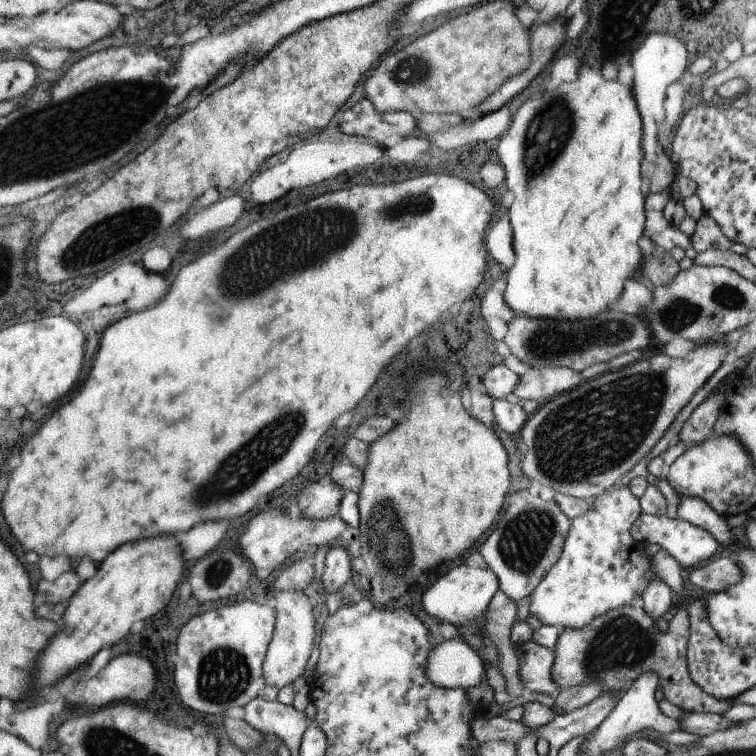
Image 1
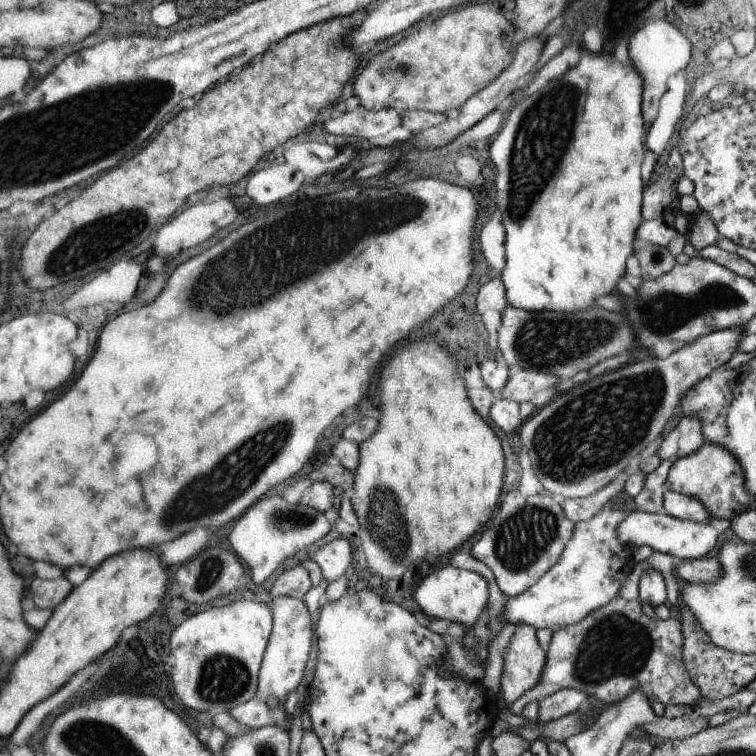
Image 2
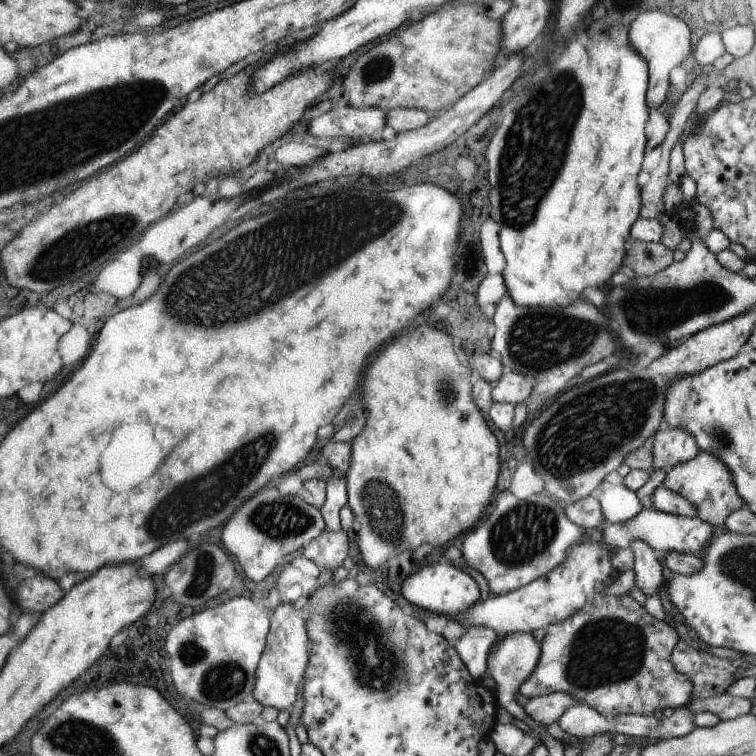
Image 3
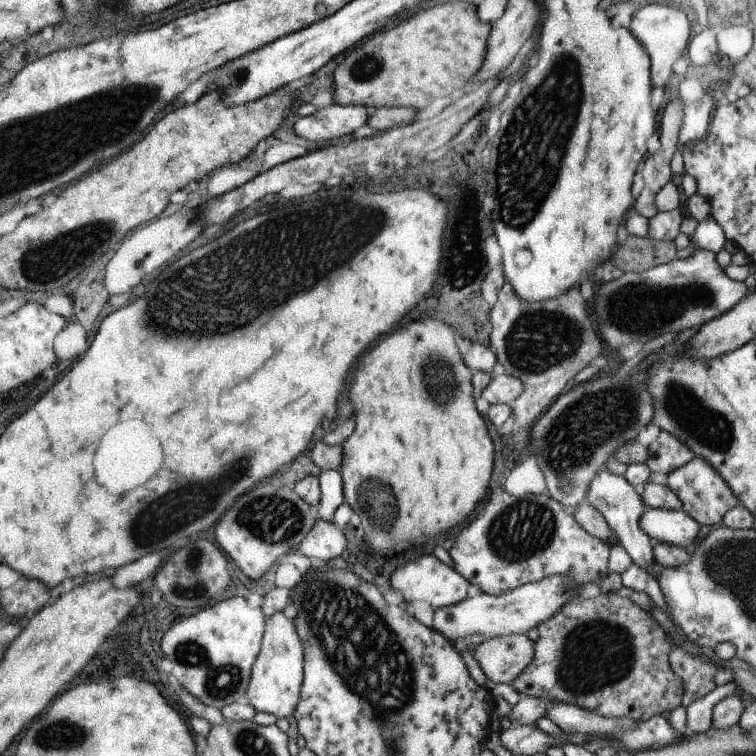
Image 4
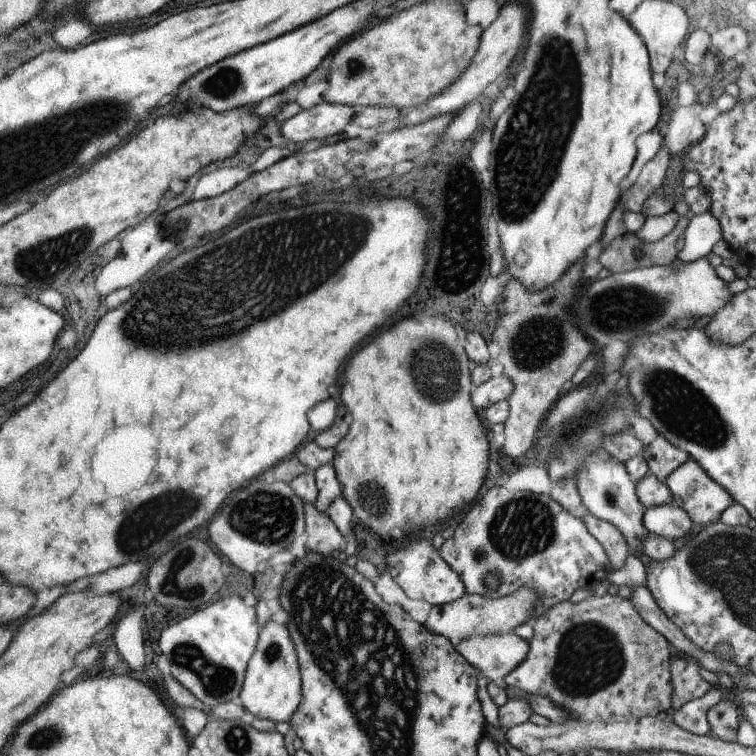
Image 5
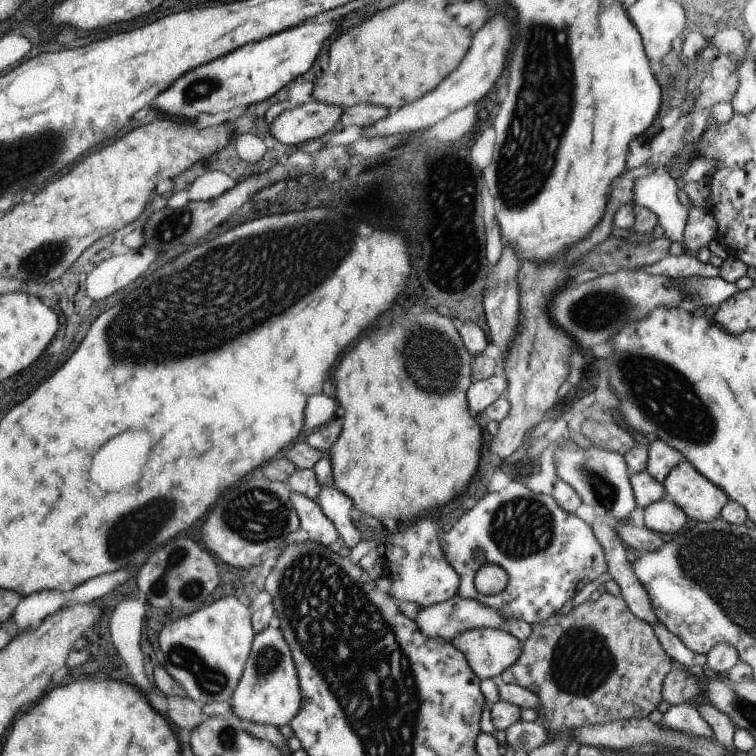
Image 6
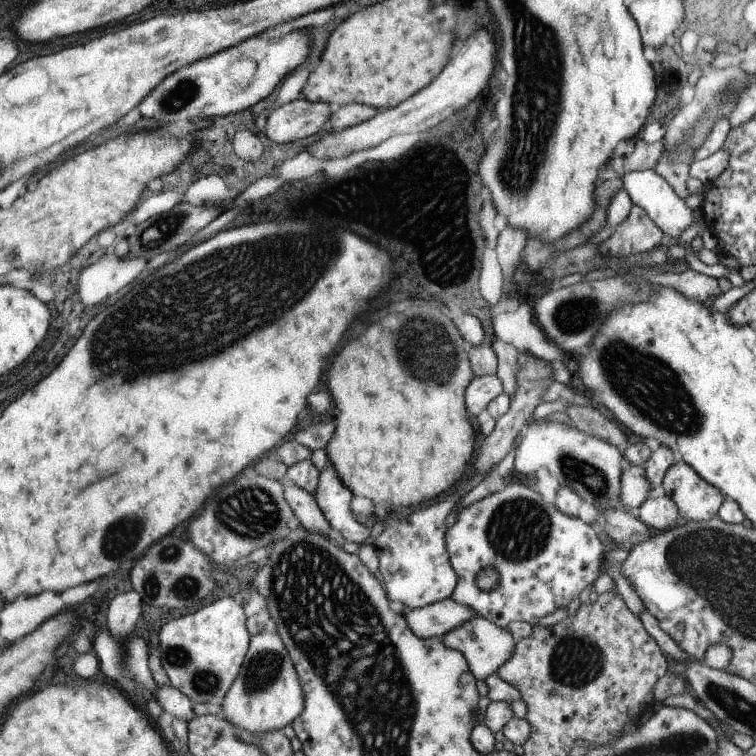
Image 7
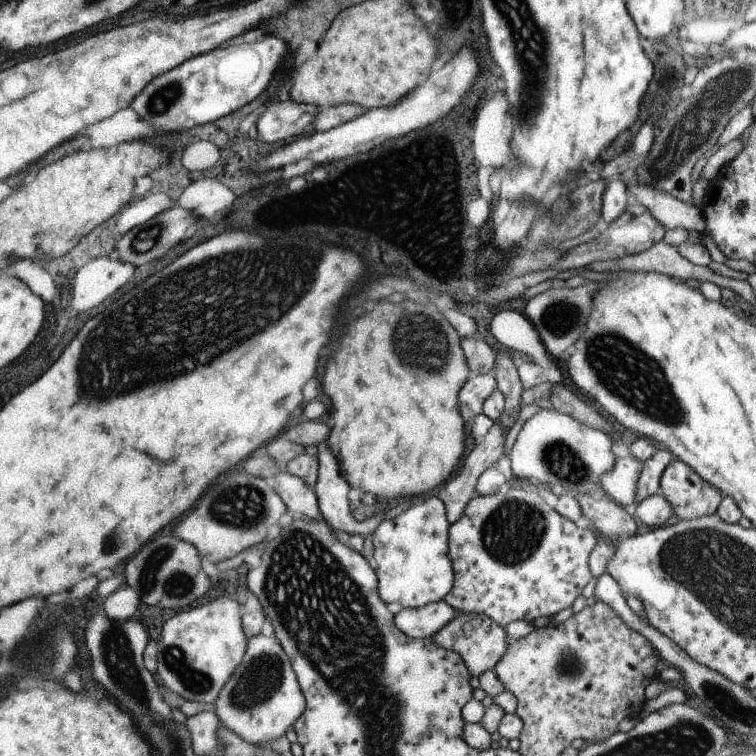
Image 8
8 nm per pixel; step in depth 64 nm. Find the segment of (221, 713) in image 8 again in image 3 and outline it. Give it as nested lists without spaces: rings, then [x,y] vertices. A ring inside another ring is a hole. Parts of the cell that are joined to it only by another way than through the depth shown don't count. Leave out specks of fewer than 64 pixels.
[[[279,604],[269,618],[269,632],[265,638],[265,648],[261,652],[261,658],[255,668],[255,682],[253,682],[253,692],[251,698],[259,702],[263,708],[275,708],[277,712],[289,712],[297,692],[299,684],[303,684],[305,668],[309,662],[307,656],[307,630],[305,630],[305,620],[303,620],[305,610],[293,610],[293,604]]]

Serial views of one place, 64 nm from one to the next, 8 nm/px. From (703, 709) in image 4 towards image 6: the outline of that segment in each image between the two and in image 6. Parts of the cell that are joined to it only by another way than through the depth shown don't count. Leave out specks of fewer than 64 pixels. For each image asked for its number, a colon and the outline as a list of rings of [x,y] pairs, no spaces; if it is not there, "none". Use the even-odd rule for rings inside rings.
5: [[[711,686],[705,696],[683,704],[677,712],[671,710],[669,716],[671,716],[673,724],[677,724],[679,728],[683,728],[683,730],[687,730],[695,736],[707,736],[707,734],[711,734],[709,720],[707,720],[707,710],[713,708],[717,702],[721,702],[723,694],[725,692],[719,686]]]
6: [[[679,704],[679,706],[665,706],[661,710],[661,720],[657,722],[659,730],[667,730],[675,732],[675,734],[683,734],[687,738],[703,738],[703,740],[713,740],[713,730],[709,728],[709,724],[701,718],[701,714],[687,704]]]

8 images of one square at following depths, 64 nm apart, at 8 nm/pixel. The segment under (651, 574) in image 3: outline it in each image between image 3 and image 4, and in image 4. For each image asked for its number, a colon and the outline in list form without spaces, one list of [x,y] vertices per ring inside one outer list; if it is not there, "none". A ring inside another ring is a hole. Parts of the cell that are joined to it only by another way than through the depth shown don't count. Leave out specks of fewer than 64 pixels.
4: [[[601,468],[593,476],[593,480],[589,482],[583,498],[605,518],[607,526],[613,530],[615,538],[627,550],[627,554],[633,560],[633,564],[637,564],[645,572],[653,574],[653,570],[655,570],[655,564],[653,564],[653,546],[651,546],[653,542],[651,542],[651,538],[647,534],[643,534],[643,530],[639,526],[639,518],[645,512],[645,504],[641,500],[641,496],[637,494],[637,490],[627,482],[627,478],[621,476],[621,474],[611,474],[605,468]]]

